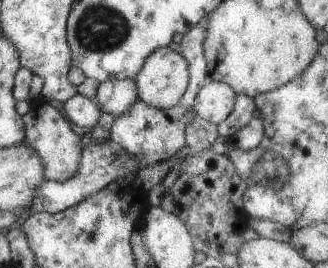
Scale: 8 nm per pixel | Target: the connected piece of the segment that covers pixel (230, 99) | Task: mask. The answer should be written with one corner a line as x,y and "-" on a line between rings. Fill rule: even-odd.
208,81
195,96
195,115
219,124
232,113
236,96
237,93
227,83

